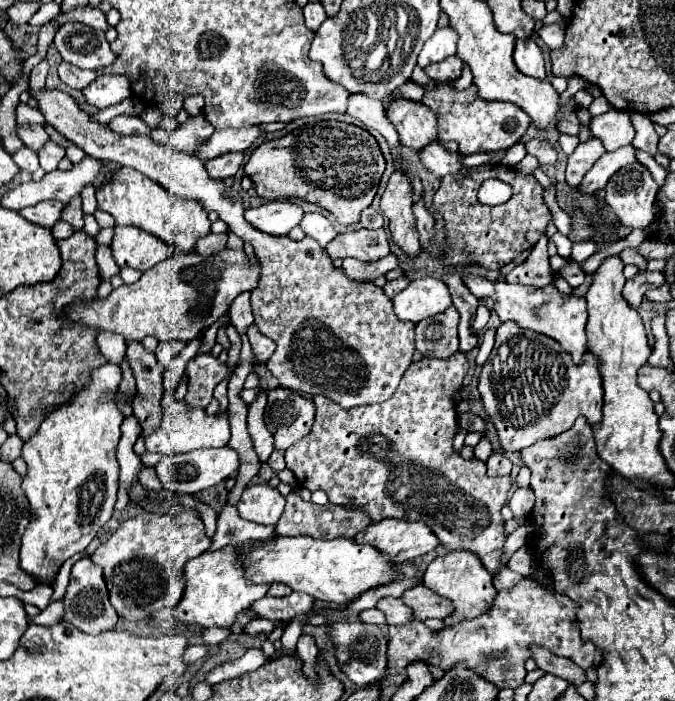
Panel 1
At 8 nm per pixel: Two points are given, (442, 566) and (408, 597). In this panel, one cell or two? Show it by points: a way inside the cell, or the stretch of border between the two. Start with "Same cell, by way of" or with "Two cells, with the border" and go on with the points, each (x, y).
Two cells, with the border (423, 583), (424, 586), (429, 588), (429, 591), (448, 599), (449, 603), (453, 604), (452, 614), (446, 616), (443, 620)

